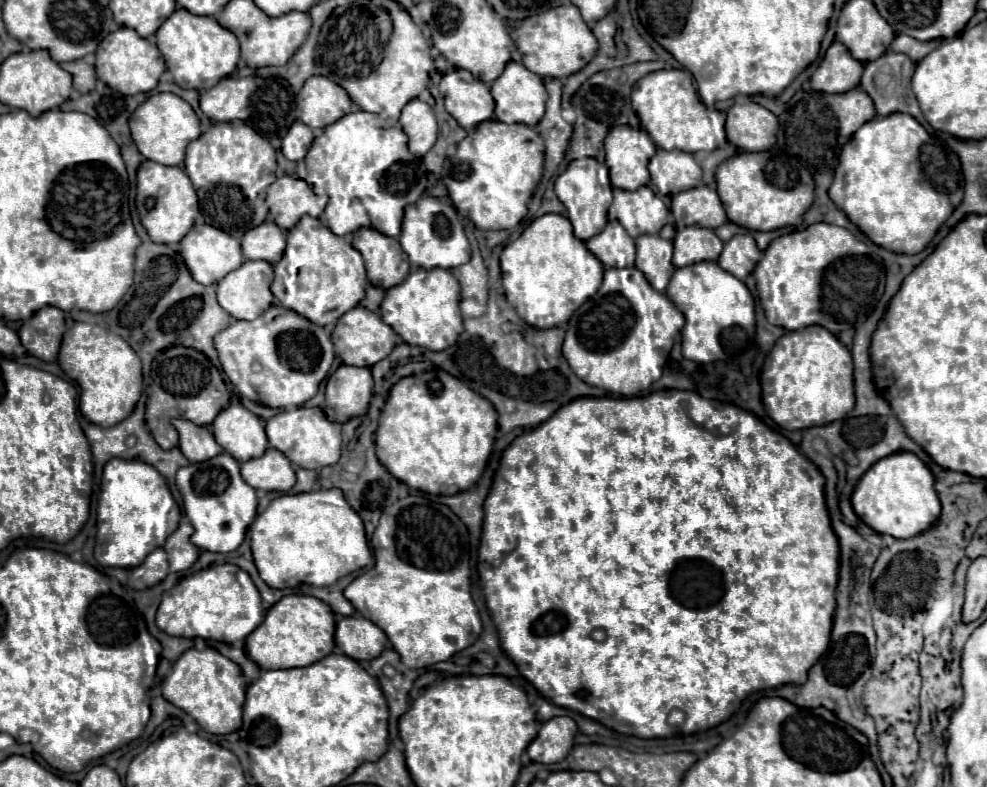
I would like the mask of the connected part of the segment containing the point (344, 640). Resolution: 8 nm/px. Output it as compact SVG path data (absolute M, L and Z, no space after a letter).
M360 615L340 617L336 625L336 647L356 661L372 661L384 651L386 635Z

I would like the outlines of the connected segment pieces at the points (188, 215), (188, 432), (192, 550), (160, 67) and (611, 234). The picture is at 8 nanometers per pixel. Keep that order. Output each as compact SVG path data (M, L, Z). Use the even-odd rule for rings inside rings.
M144 161L138 167L136 179L136 209L150 239L164 245L178 243L194 225L194 217L198 213L198 197L190 177L182 167L166 167L156 161Z
M172 419L172 425L180 437L178 447L190 463L202 463L222 453L222 447L216 443L210 427L200 427L188 419Z
M182 521L178 525L178 529L164 543L164 551L168 555L172 573L188 569L198 559L198 549L190 541L192 531L194 531L194 527L188 521Z
M120 27L118 31L106 35L96 49L96 75L100 81L104 81L108 87L116 89L122 95L134 95L134 93L148 93L156 87L158 77L164 73L164 57L158 51L154 43L148 39L136 35L136 31L128 27Z
M610 221L600 235L586 241L586 247L606 269L634 265L634 239L618 221Z

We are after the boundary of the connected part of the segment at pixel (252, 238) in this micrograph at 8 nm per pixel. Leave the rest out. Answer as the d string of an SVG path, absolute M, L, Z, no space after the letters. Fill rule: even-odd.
M272 219L260 223L260 227L248 229L240 243L246 259L262 259L272 265L280 261L286 247L284 231Z

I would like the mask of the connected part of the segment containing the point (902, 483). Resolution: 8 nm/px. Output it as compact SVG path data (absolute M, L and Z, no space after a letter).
M908 451L892 453L876 461L858 481L852 493L856 515L876 533L886 533L896 539L910 539L926 531L940 517L940 501L934 491L934 475L930 469Z

